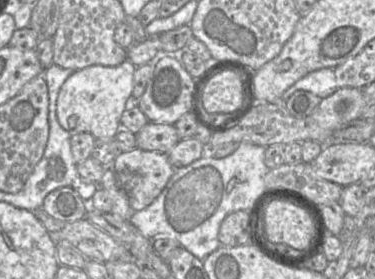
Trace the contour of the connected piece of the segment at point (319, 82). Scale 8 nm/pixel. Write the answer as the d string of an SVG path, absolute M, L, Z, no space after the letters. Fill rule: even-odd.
M321 68L308 73L290 86L281 96L280 102L284 104L298 90L309 91L323 99L332 95L338 88L334 68Z

